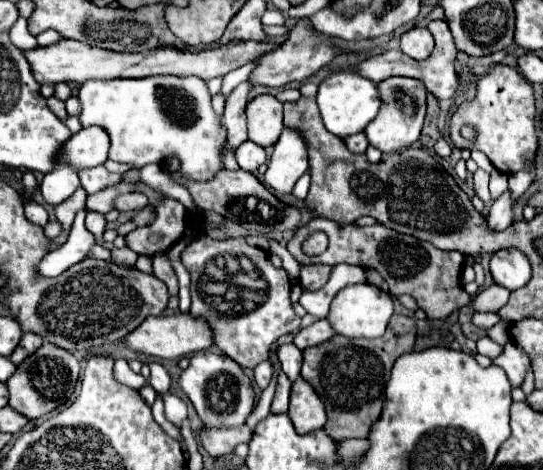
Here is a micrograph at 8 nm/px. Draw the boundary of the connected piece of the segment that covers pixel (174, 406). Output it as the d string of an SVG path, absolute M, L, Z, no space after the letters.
M171 392L159 394L159 396L165 402L165 414L167 414L167 418L179 426L179 422L187 418L187 408L185 408L183 400L179 400L177 396L173 396Z

